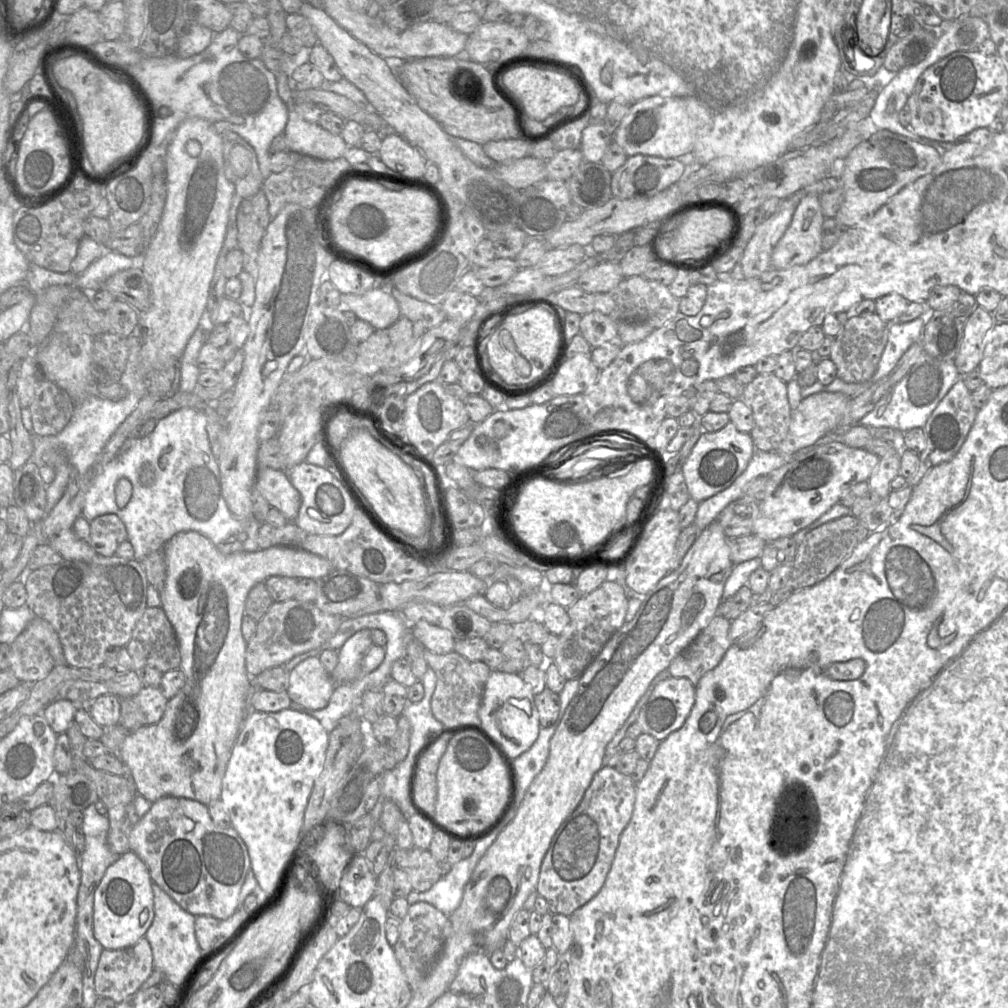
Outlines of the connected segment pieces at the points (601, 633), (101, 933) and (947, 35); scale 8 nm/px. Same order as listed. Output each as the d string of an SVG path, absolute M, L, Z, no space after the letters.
M607 579L567 608L570 621L558 635L558 645L552 659L566 680L579 678L612 635L625 623L628 599L629 591L626 587L614 579Z
M132 851L119 856L105 871L94 893L93 932L104 949L136 944L154 918L152 880L146 864Z
M970 15L961 16L953 21L943 20L936 29L938 40L922 60L926 69L951 53L976 50L980 43L990 38L989 27L984 18Z

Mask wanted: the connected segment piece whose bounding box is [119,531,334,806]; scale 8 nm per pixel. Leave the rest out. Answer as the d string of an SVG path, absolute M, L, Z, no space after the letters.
M184 531L175 534L164 544L162 551L166 562L166 579L164 589L160 592L160 599L162 603L161 607L170 621L178 640L181 655L179 669L184 674L185 683L179 692L173 698L168 700L164 714L159 722L142 726L137 730L130 732L121 745L119 758L126 765L128 775L132 778L138 795L142 795L149 802L154 803L164 797L176 797L196 800L208 806L220 798L222 780L231 757L232 748L243 725L244 718L248 713L250 697L253 693L253 678L247 673L245 667L247 642L244 640L241 631L242 618L245 615L245 603L249 591L256 584L264 582L271 576L312 578L317 580L328 575L334 568L331 562L326 558L302 549L287 546L272 546L255 552L235 552L231 554L223 554L207 537L196 531Z

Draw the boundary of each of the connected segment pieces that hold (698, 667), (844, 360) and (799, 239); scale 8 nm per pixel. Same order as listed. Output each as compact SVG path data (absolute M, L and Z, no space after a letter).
M715 615L707 627L682 651L668 667L674 678L687 678L696 687L700 679L719 665L732 645L730 623Z
M875 312L850 317L834 339L829 359L835 364L837 377L846 383L863 383L871 379L888 340L889 324Z
M807 194L799 202L786 232L775 246L771 268L789 269L804 265L822 251L822 212L819 196Z

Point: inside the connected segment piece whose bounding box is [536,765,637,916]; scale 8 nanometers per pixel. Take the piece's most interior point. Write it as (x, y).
(574, 869)

